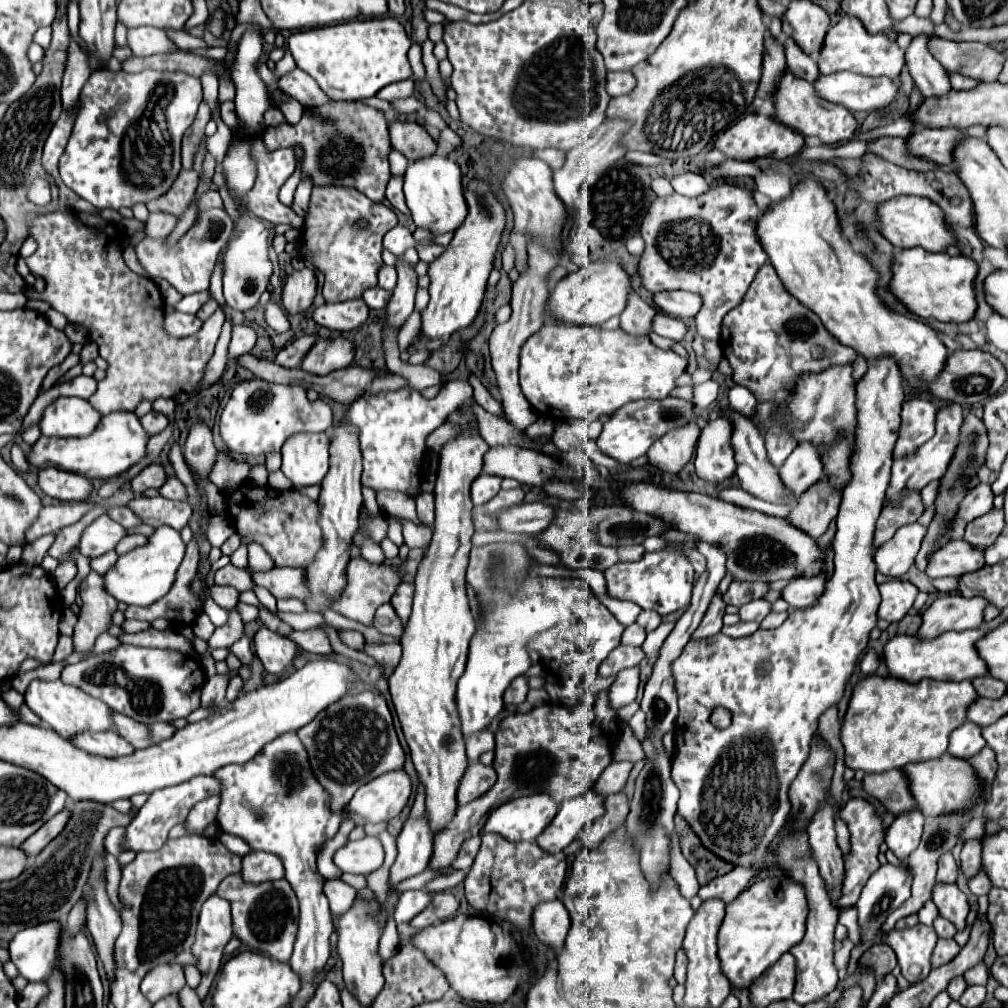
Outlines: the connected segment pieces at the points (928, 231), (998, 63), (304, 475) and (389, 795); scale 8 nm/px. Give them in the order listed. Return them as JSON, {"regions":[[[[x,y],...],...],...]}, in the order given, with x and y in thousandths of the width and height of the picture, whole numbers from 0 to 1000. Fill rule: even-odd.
{"regions":[[[[888,194],[880,200],[870,202],[870,228],[876,236],[880,236],[890,246],[906,246],[914,244],[920,250],[936,250],[943,240],[947,240],[941,230],[936,210],[930,202],[924,202],[920,196],[912,194]]],[[[938,38],[922,40],[924,54],[939,67],[971,81],[987,81],[995,67],[995,54],[973,42],[945,42]]],[[[293,431],[279,444],[281,470],[291,482],[301,484],[318,480],[326,466],[326,433],[324,431]]],[[[398,762],[392,766],[382,766],[382,770],[356,780],[346,796],[346,802],[364,815],[386,815],[404,800],[406,790],[408,774]]]]}

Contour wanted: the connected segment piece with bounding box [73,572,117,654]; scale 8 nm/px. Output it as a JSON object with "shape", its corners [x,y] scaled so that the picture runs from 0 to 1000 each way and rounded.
{"shape":[[[90,567],[82,575],[78,591],[82,595],[82,601],[72,625],[72,645],[86,649],[92,643],[96,631],[106,627],[110,621],[110,611],[116,605],[116,595],[104,587],[100,571],[96,567]]]}

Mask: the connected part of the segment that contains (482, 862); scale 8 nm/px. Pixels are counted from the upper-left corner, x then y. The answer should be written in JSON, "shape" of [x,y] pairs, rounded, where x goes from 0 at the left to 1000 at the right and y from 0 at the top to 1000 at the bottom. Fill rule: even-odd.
{"shape":[[[481,825],[477,827],[475,847],[461,871],[461,891],[471,903],[499,911],[523,927],[527,923],[527,905],[533,897],[553,891],[561,863],[563,857],[557,849],[539,845],[531,835],[505,835],[491,829],[491,825]]]}

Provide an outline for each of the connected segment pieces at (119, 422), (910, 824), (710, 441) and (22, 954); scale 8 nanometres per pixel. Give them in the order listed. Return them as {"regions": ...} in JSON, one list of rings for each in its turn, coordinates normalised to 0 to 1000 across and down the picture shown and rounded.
{"regions":[[[[112,409],[108,413],[102,413],[98,423],[92,431],[84,435],[47,435],[41,433],[27,452],[27,458],[33,464],[47,464],[55,462],[61,466],[82,470],[84,474],[100,474],[108,476],[112,472],[118,472],[122,466],[138,458],[146,448],[148,433],[144,431],[138,415],[132,409]]],[[[906,802],[900,806],[892,806],[880,821],[878,835],[894,855],[900,853],[900,849],[912,839],[916,827],[916,813],[918,812],[912,802]]],[[[713,413],[705,417],[693,433],[689,464],[693,474],[703,478],[717,478],[729,470],[729,448],[725,444],[725,415]]],[[[59,913],[43,915],[17,925],[11,933],[11,952],[29,974],[43,974],[51,966],[55,940],[59,940],[59,921],[63,921]]]]}

